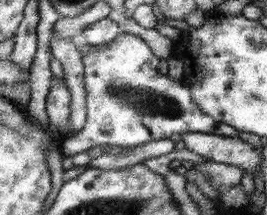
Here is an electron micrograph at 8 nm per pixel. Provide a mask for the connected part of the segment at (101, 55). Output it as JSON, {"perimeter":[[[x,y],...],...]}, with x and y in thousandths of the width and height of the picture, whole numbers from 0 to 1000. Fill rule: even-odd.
{"perimeter":[[[457,149],[390,228],[345,237],[307,265],[315,330],[315,437],[322,456],[326,558],[300,614],[221,647],[236,735],[277,730],[363,679],[517,684],[566,656],[637,647],[652,623],[727,614],[809,623],[854,642],[891,642],[891,605],[846,572],[805,567],[794,540],[764,530],[738,474],[727,474],[712,409],[670,367],[644,372],[592,335],[599,279],[562,242],[562,214],[491,153]]]}

